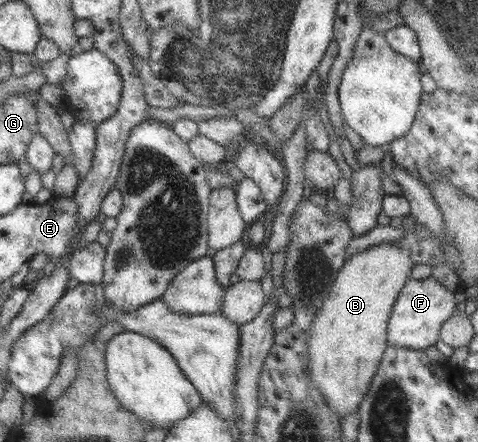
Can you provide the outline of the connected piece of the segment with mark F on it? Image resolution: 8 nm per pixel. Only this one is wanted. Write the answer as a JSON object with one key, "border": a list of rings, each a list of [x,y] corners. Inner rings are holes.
{"border":[[[430,275],[422,279],[409,278],[398,291],[398,297],[392,305],[386,327],[387,344],[416,350],[424,350],[427,346],[436,344],[442,323],[456,310],[457,301],[452,292]]]}

